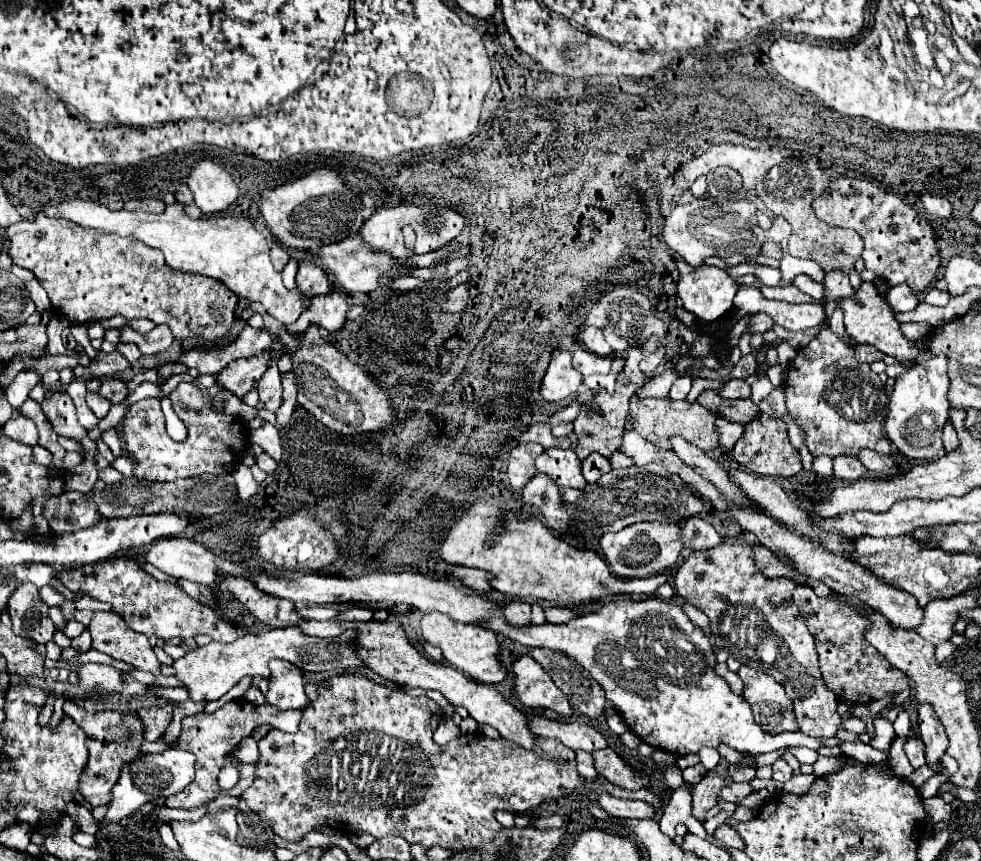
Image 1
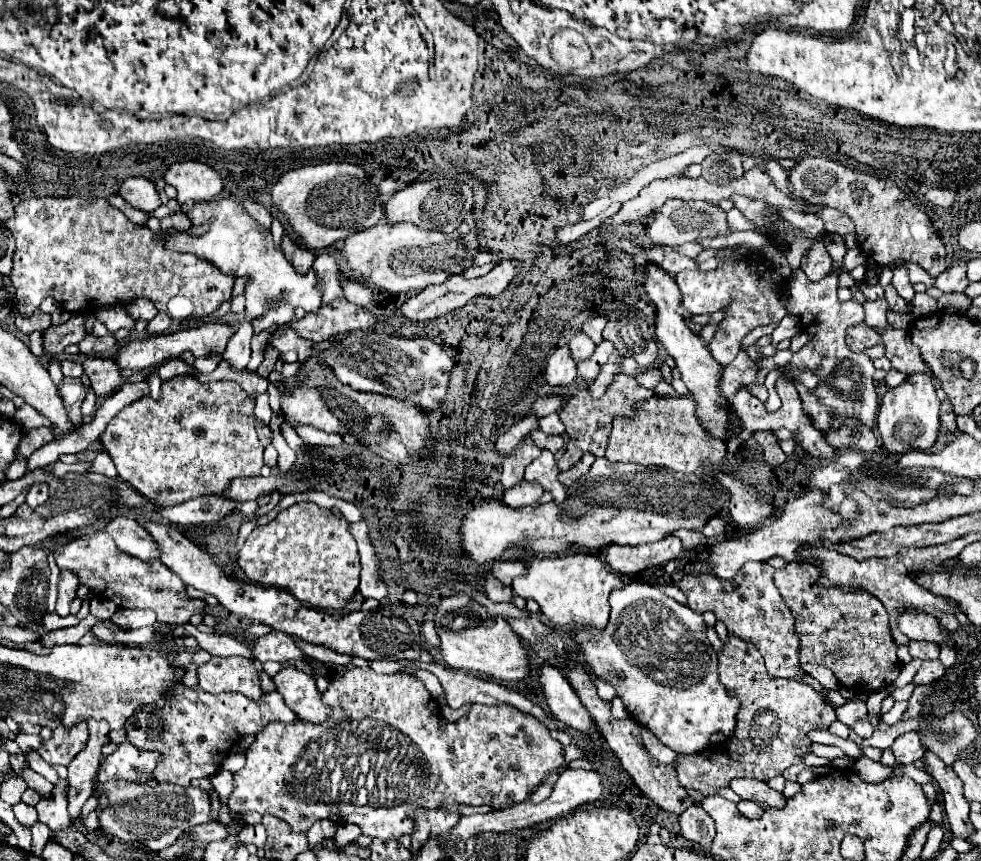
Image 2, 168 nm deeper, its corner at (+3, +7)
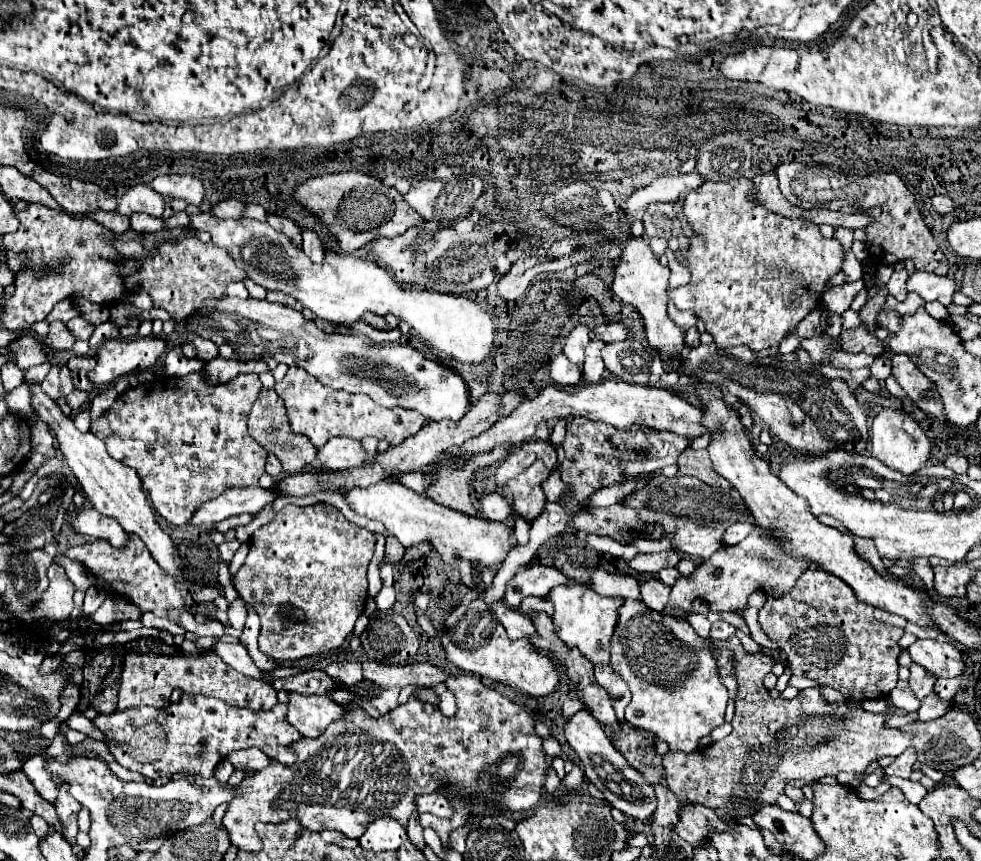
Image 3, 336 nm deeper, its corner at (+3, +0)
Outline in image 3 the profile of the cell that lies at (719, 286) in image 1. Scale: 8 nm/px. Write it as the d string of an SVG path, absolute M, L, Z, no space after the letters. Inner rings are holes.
M743 176L741 179L731 179L731 181L715 182L705 181L701 187L697 187L695 191L689 191L683 199L683 215L689 223L689 227L693 229L693 237L689 239L689 250L687 252L675 251L675 257L678 258L680 263L687 262L687 268L691 272L691 281L683 287L677 289L669 289L669 299L683 311L693 311L707 327L707 331L715 337L717 347L733 347L733 345L747 345L751 351L763 351L769 349L773 345L779 345L783 341L783 337L799 323L803 321L811 311L819 309L823 305L823 293L825 289L831 289L829 279L839 273L839 269L843 267L843 247L837 239L825 239L819 233L819 227L815 223L809 223L807 219L791 219L791 217L783 217L779 213L769 211L767 207L763 207L761 203L757 203L757 189L753 186L751 179Z

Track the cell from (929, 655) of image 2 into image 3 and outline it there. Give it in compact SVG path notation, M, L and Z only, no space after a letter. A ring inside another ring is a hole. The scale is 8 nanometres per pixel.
M915 663L909 667L909 671L911 671L911 675L909 675L909 687L911 687L913 695L915 695L917 699L927 697L927 695L933 691L935 679L933 679L929 673L925 673L925 669L921 669L921 667L915 665Z

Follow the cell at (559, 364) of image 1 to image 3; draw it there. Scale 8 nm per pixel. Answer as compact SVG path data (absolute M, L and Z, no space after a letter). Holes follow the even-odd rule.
M561 353L551 363L551 379L555 385L577 385L583 379L583 371L579 365L569 363L569 359Z

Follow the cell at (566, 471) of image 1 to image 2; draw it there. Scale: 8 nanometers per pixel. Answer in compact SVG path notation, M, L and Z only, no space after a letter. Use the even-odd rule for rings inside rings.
M543 450L539 458L535 458L527 468L525 468L525 480L537 480L545 490L553 494L557 504L565 500L565 486L559 482L559 468L555 462L555 454Z

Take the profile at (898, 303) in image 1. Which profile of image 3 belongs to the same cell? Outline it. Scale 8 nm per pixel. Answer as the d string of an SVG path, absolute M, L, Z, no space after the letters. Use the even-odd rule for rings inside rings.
M901 269L901 271L895 271L895 273L891 275L889 283L887 283L889 293L891 293L897 301L905 301L905 297L907 297L907 289L905 289L905 281L907 281L907 277L909 277L907 271Z

